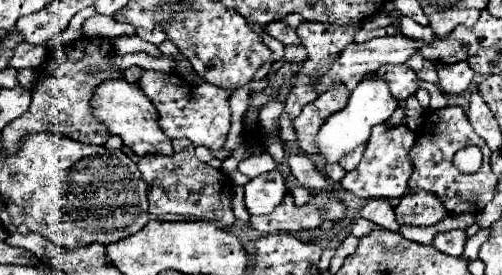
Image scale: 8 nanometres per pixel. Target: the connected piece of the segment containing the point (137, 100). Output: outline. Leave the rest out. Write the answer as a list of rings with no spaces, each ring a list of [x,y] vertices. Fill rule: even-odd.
[[[111,78],[101,82],[91,96],[91,116],[103,122],[111,134],[117,134],[125,146],[129,146],[137,156],[145,154],[171,154],[171,140],[161,132],[157,124],[157,112],[151,100],[147,100],[145,92],[127,82],[125,78]]]

